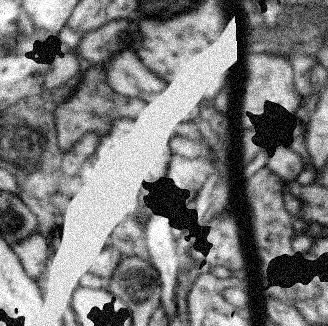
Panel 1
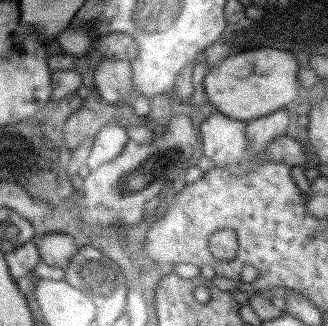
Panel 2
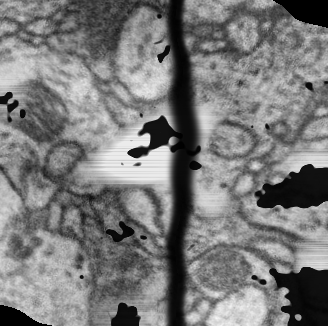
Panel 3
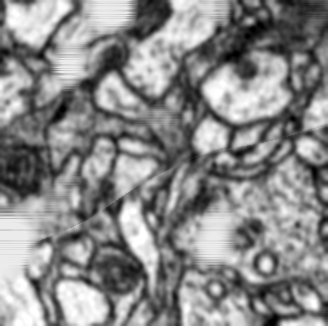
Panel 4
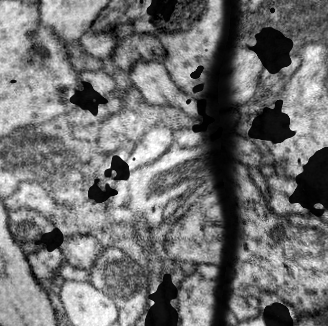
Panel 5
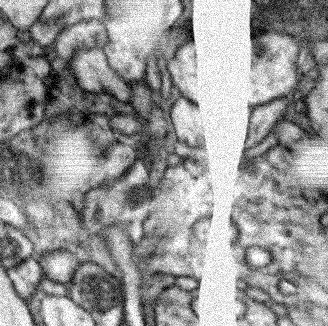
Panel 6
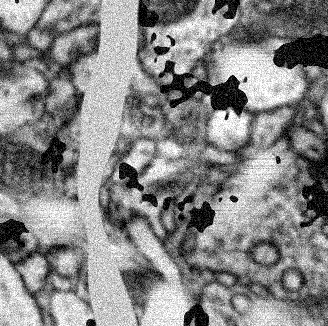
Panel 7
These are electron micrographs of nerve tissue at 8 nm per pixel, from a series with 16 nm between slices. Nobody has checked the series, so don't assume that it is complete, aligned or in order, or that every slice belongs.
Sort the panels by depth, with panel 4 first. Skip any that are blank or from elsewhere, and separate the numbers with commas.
4, 1, 7, 6, 5, 2, 3

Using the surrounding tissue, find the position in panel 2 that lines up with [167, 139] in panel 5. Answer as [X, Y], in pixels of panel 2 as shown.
[122, 138]

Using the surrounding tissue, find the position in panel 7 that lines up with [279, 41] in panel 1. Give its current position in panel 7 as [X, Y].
[295, 24]

